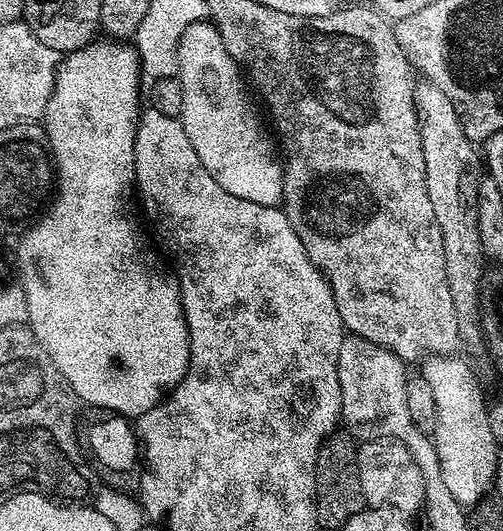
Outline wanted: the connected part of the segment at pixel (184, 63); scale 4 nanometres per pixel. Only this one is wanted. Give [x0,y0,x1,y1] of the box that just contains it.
[175,20,283,206]

